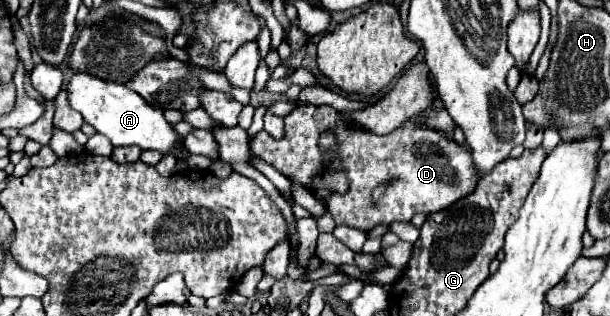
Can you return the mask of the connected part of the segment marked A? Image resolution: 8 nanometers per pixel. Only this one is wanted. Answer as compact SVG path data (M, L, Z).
M74 74L68 86L68 102L74 110L84 116L84 122L94 126L94 130L106 136L114 146L140 146L142 150L158 150L168 152L170 148L180 145L188 154L187 163L190 168L210 170L211 159L198 158L182 145L181 137L172 130L172 126L164 120L164 112L148 106L140 94L132 92L126 86L104 82L100 78L92 78L88 74Z

